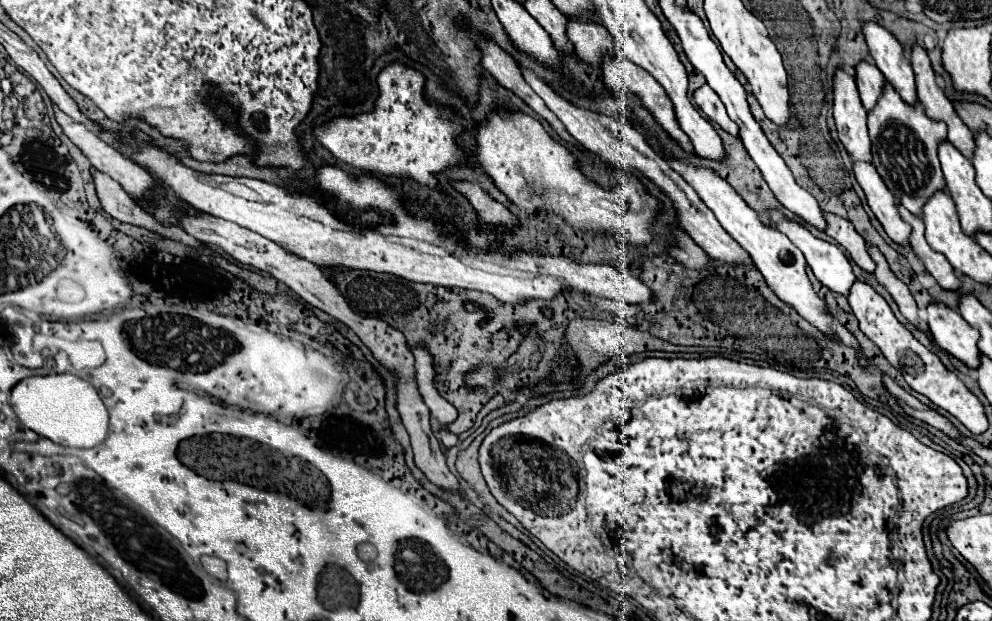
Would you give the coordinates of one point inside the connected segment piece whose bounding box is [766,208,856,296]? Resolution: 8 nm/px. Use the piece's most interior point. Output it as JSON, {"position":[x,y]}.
{"position":[830,266]}

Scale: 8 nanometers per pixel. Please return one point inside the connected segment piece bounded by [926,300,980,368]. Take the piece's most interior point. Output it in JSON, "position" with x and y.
{"position":[950,330]}

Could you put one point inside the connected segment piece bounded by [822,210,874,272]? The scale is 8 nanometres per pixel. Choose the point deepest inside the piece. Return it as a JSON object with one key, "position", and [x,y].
{"position":[842,231]}

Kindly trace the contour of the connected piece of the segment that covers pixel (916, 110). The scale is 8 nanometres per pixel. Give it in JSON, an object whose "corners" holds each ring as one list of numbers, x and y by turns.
{"corners":[[886,82,874,110,868,112,868,132,872,140,872,164,876,166,884,184,900,200,900,204,906,206,906,210,920,214,924,202,936,190,944,190,944,176,936,148,938,142,946,138,946,124,928,118,920,102,904,102,896,88]]}

